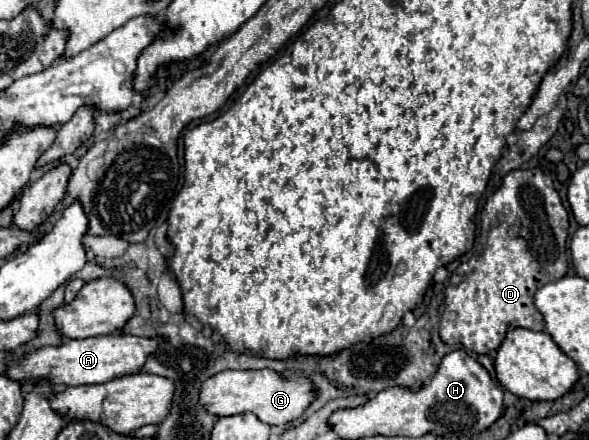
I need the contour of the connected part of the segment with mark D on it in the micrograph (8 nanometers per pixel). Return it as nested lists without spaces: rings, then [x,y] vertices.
[[[539,168],[513,170],[503,178],[501,188],[491,194],[481,212],[481,244],[469,260],[467,272],[455,272],[449,278],[449,286],[445,290],[445,312],[441,316],[439,334],[441,340],[449,346],[459,344],[475,354],[493,354],[505,338],[509,328],[527,328],[527,330],[543,330],[543,316],[533,306],[533,294],[539,286],[559,280],[567,272],[567,228],[569,218],[567,210],[561,204],[559,194],[551,188],[553,180]]]

